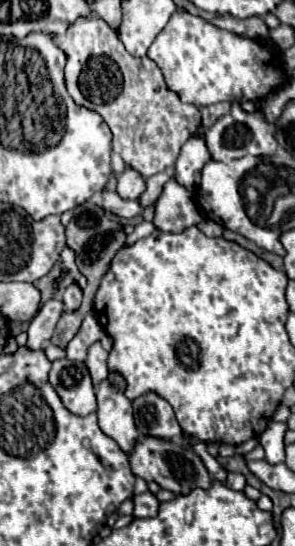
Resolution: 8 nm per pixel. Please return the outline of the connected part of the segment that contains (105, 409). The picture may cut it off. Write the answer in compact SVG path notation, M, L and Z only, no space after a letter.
M110 371L104 381L98 383L96 387L96 397L98 397L98 419L100 427L106 435L110 435L124 453L130 453L130 447L138 441L138 431L134 425L132 417L132 403L124 395L126 391L126 379Z

